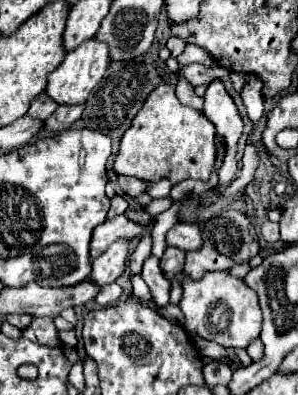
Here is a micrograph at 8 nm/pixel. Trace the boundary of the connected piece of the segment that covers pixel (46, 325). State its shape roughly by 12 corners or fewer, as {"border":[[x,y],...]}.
{"border":[[37,317],[23,331],[23,337],[61,345],[53,319]]}

